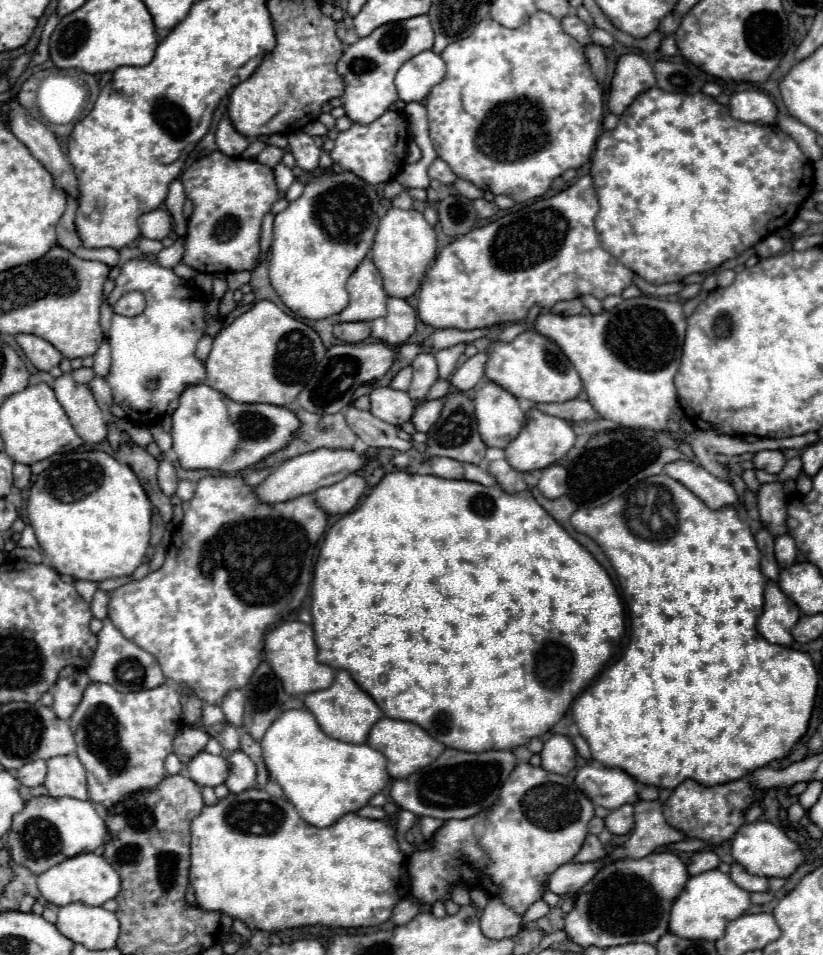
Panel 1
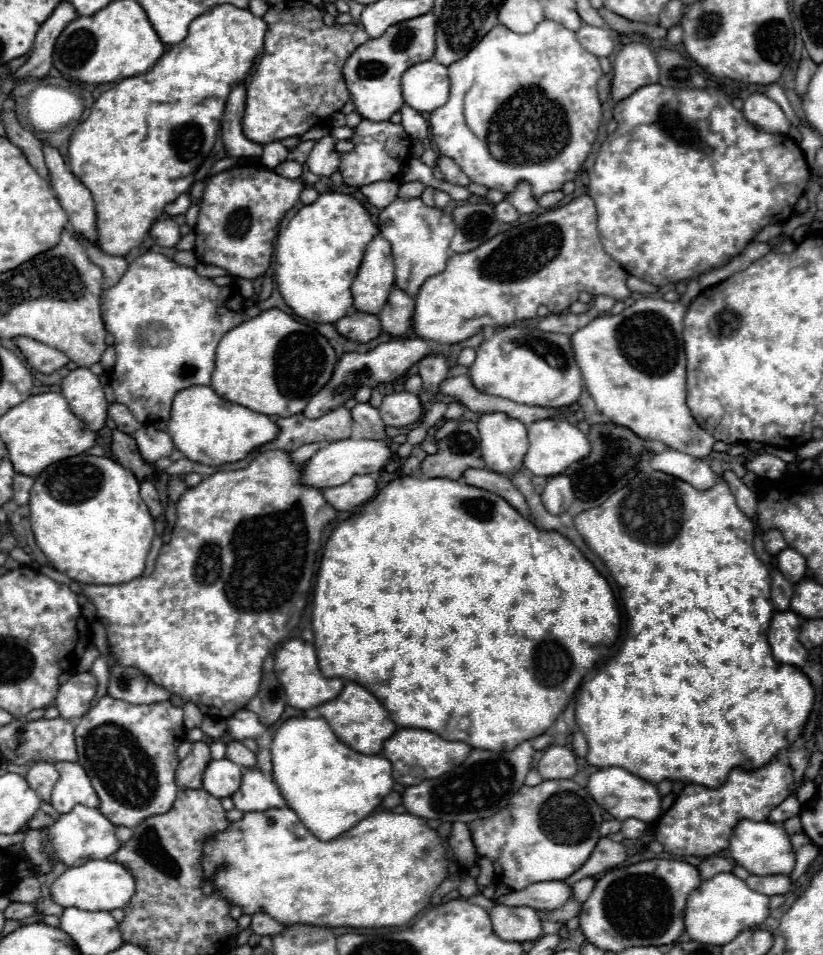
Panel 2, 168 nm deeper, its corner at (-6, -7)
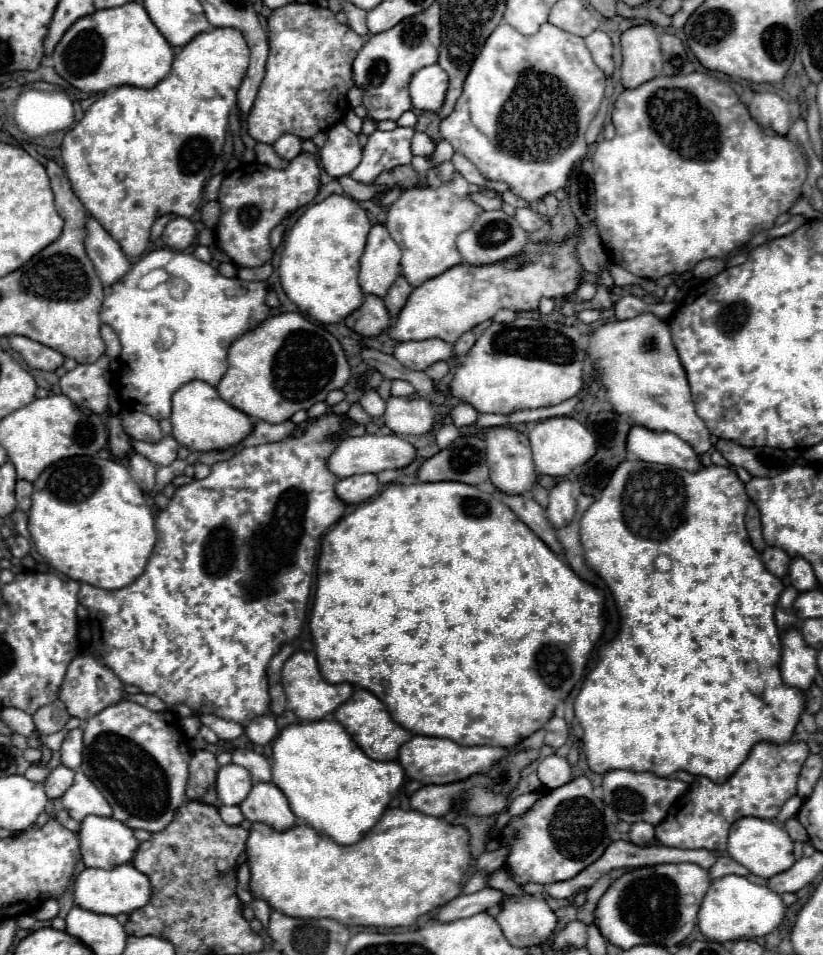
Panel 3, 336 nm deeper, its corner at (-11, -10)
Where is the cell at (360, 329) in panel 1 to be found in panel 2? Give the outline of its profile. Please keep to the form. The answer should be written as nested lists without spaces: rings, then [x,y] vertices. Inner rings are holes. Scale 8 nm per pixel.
[[[350,313],[336,321],[336,331],[352,341],[358,343],[368,343],[380,335],[380,321],[376,315],[366,315],[366,313]]]

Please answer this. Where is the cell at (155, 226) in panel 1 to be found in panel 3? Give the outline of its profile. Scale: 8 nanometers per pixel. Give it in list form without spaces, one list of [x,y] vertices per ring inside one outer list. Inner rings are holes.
[[[173,218],[165,230],[163,230],[163,236],[161,240],[169,246],[169,248],[175,248],[175,250],[185,250],[187,246],[191,246],[195,238],[195,226],[189,218]]]

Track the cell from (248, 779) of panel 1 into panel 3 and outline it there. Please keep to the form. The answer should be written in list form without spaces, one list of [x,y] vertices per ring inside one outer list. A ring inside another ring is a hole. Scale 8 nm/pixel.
[[[271,782],[255,784],[239,808],[249,822],[261,822],[275,830],[289,830],[297,824],[295,814],[289,810],[287,798]]]

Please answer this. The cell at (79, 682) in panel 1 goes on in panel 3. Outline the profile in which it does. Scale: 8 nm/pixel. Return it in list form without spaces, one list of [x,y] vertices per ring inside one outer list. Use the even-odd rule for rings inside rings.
[[[83,652],[83,654],[75,656],[75,660],[69,664],[69,670],[65,674],[59,698],[61,698],[61,702],[65,704],[65,708],[71,716],[75,716],[79,720],[89,720],[95,714],[99,714],[99,710],[119,702],[123,698],[123,694],[125,694],[125,686],[119,682],[119,678],[113,674],[113,670],[107,668],[105,664],[101,664],[89,652]],[[79,664],[83,664],[83,666],[79,666]],[[85,712],[91,712],[93,716],[87,716]]]

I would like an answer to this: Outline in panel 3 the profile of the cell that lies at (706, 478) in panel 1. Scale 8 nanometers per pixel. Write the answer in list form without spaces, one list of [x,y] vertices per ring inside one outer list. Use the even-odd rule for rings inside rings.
[[[635,424],[627,434],[627,450],[635,458],[645,462],[669,464],[673,468],[689,472],[701,468],[701,462],[693,452],[693,448],[671,432],[655,432]]]

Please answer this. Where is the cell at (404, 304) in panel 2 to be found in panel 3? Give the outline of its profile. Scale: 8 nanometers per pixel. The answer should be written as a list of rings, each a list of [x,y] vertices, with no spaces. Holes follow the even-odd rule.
[[[397,276],[397,280],[395,280],[393,286],[389,288],[387,296],[383,298],[383,302],[385,302],[385,306],[387,306],[387,310],[389,310],[389,314],[391,314],[393,318],[395,318],[395,316],[399,314],[399,310],[405,306],[405,302],[407,302],[411,290],[413,290],[413,286],[411,286],[403,276]]]

